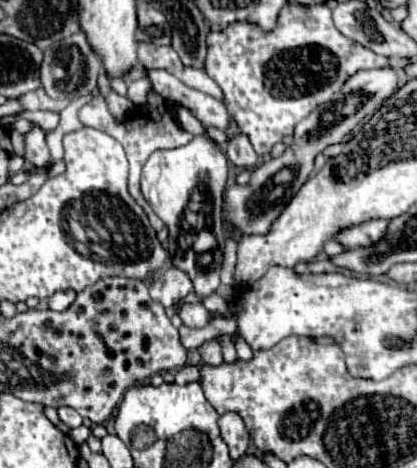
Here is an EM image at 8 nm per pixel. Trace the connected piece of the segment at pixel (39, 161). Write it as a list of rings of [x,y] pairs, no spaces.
[[[34,127],[28,135],[26,135],[26,155],[24,159],[28,159],[36,169],[50,169],[54,165],[46,139],[44,139],[44,131]]]

